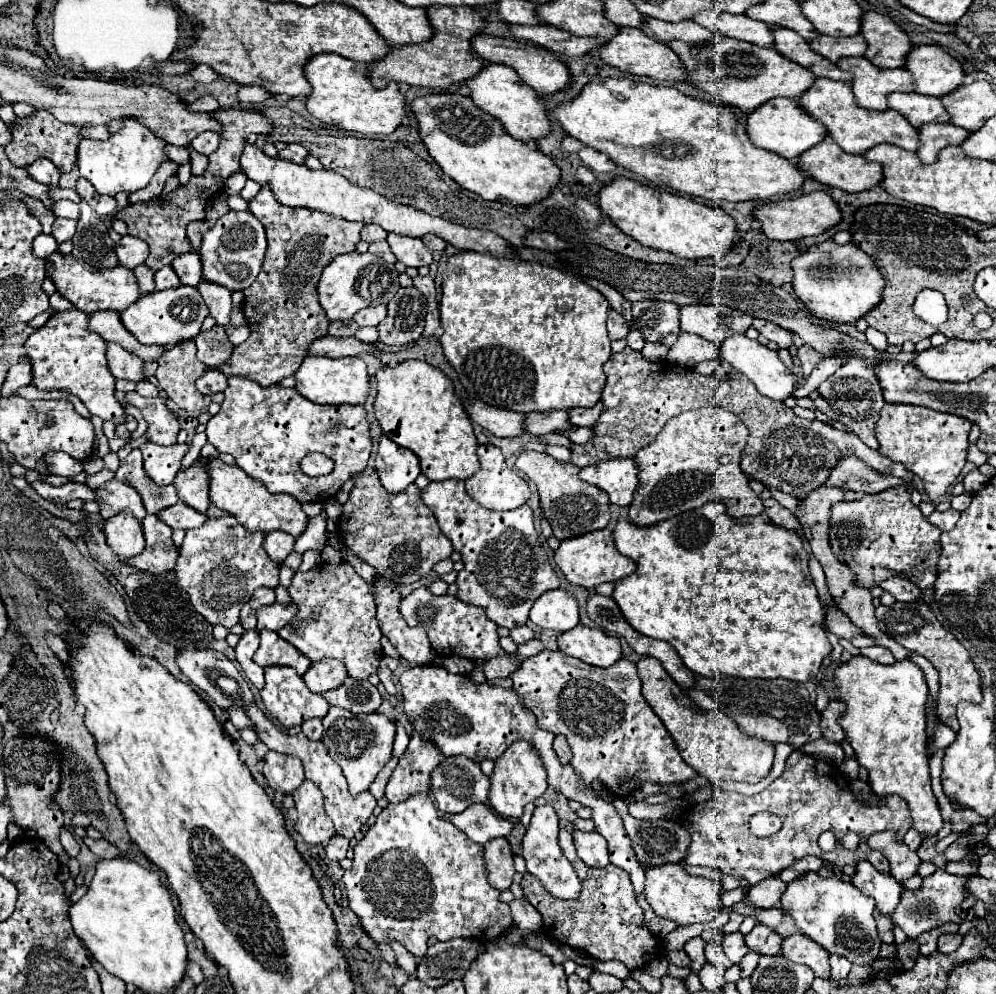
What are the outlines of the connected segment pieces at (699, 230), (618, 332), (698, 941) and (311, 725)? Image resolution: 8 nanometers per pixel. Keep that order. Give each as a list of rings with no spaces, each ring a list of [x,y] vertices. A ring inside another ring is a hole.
[[[617,176],[599,194],[601,210],[613,224],[655,250],[665,250],[681,258],[723,258],[735,242],[735,220],[717,206],[705,206],[691,198],[643,186],[625,176]]]
[[[609,310],[609,318],[607,318],[607,330],[609,330],[609,338],[611,340],[621,340],[627,338],[629,334],[629,324],[625,324],[623,316],[615,310]]]
[[[697,936],[697,938],[687,940],[683,950],[685,950],[687,956],[691,958],[691,964],[689,964],[691,972],[693,972],[693,974],[699,974],[699,970],[701,970],[701,968],[705,966],[705,962],[707,962],[707,958],[705,958],[705,942],[703,942],[703,938]]]
[[[311,718],[303,724],[303,734],[309,738],[309,740],[321,740],[323,738],[323,724],[319,718]]]

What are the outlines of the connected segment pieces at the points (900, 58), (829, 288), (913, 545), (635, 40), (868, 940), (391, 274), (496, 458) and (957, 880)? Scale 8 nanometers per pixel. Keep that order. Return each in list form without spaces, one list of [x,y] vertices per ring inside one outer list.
[[[867,12],[863,16],[861,34],[869,42],[865,58],[879,68],[901,68],[905,64],[907,52],[913,48],[905,30],[889,16],[877,12]]]
[[[833,240],[811,246],[805,254],[799,254],[791,268],[795,272],[793,292],[795,296],[809,308],[809,312],[817,318],[839,322],[839,324],[855,324],[859,318],[865,318],[875,304],[881,302],[885,278],[877,270],[875,260],[861,252],[855,244],[837,244]]]
[[[907,486],[887,488],[879,494],[867,494],[855,502],[837,502],[831,510],[831,548],[845,562],[857,578],[859,586],[875,588],[881,580],[901,576],[923,590],[923,600],[933,600],[933,584],[939,560],[939,536],[933,524],[911,502]]]
[[[621,28],[621,32],[615,38],[611,38],[611,42],[607,42],[599,50],[599,58],[605,64],[615,66],[615,68],[619,68],[623,72],[629,72],[629,74],[647,76],[647,78],[653,78],[653,80],[687,82],[687,72],[685,72],[685,66],[681,64],[679,56],[667,44],[661,44],[661,42],[649,38],[639,28]]]
[[[815,872],[807,874],[801,880],[789,882],[781,904],[789,916],[795,918],[797,928],[821,944],[829,954],[839,954],[851,960],[853,964],[871,964],[879,958],[881,940],[877,936],[873,910],[875,904],[869,896],[859,892],[853,884],[839,880],[839,876],[819,876]]]
[[[357,250],[337,256],[323,270],[319,286],[317,286],[319,302],[329,320],[349,320],[361,308],[367,308],[371,304],[373,306],[387,304],[397,290],[399,290],[399,272],[395,270],[395,266],[371,252],[361,254]]]
[[[493,444],[479,446],[477,456],[481,462],[481,470],[475,476],[471,476],[469,480],[465,480],[467,494],[473,500],[477,500],[481,506],[485,506],[489,510],[515,510],[517,506],[527,504],[527,500],[531,496],[529,484],[513,468],[507,466],[507,462],[505,462],[505,458],[497,446],[493,446]]]
[[[937,868],[931,876],[923,878],[919,890],[905,890],[901,894],[901,902],[889,914],[893,924],[897,924],[909,938],[917,938],[919,934],[937,928],[941,924],[953,922],[961,924],[963,918],[959,916],[959,906],[967,898],[967,876],[953,876],[941,868]]]

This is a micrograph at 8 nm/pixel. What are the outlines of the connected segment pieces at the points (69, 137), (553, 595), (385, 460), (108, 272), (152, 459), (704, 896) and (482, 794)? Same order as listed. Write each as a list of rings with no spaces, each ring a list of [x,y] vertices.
[[[35,110],[33,114],[29,114],[25,118],[17,118],[15,124],[9,126],[13,140],[5,146],[5,154],[11,160],[11,164],[19,166],[19,168],[31,166],[37,158],[49,158],[59,172],[71,172],[77,162],[79,142],[83,140],[81,128],[83,126],[61,124],[53,114],[49,114],[45,110]]]
[[[549,590],[533,604],[529,620],[541,628],[549,628],[559,634],[571,630],[579,624],[577,600],[565,590]]]
[[[381,436],[379,440],[375,468],[379,472],[379,480],[383,488],[387,488],[387,492],[393,494],[403,492],[421,474],[417,456],[411,450],[397,446],[387,436]]]
[[[53,252],[45,258],[49,264],[53,264],[53,272],[47,274],[57,292],[67,298],[77,310],[83,310],[87,314],[99,312],[99,310],[117,310],[123,312],[125,308],[129,308],[139,296],[139,286],[137,286],[137,278],[129,268],[117,266],[117,268],[93,268],[91,264],[85,264],[85,260],[77,260],[73,254],[65,256],[61,252]]]
[[[145,442],[141,446],[145,472],[159,486],[171,484],[173,478],[175,478],[175,474],[181,468],[181,458],[185,456],[187,450],[189,450],[187,444],[161,446],[161,444],[153,444],[153,442]]]
[[[663,864],[657,868],[645,868],[645,898],[653,912],[661,918],[675,920],[679,926],[695,922],[711,922],[721,910],[721,886],[709,878],[691,876],[681,864]]]
[[[449,756],[433,770],[431,796],[445,814],[459,814],[471,804],[487,802],[487,794],[489,778],[465,756]]]

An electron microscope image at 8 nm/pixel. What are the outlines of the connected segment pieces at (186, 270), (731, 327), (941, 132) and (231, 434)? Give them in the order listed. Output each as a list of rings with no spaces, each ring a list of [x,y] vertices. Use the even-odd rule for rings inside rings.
[[[187,252],[187,254],[179,254],[171,268],[177,272],[177,276],[181,278],[181,284],[185,286],[197,286],[201,282],[201,260],[197,252]]]
[[[681,306],[681,332],[697,334],[715,344],[733,334],[745,334],[751,322],[749,314],[727,306]]]
[[[925,124],[919,128],[921,146],[917,150],[917,156],[925,160],[925,164],[937,162],[939,150],[945,146],[959,146],[963,140],[969,138],[969,132],[963,128],[957,128],[953,124]]]
[[[229,378],[229,386],[225,388],[225,402],[221,404],[221,412],[215,414],[207,428],[207,440],[217,448],[217,452],[227,452],[235,458],[235,464],[255,480],[261,480],[269,492],[285,492],[295,496],[299,502],[327,502],[333,498],[339,488],[353,476],[367,468],[367,460],[371,454],[371,434],[369,434],[369,420],[367,410],[363,406],[321,406],[313,404],[311,400],[301,398],[295,388],[285,388],[281,384],[263,388],[257,382],[249,382],[243,378]],[[321,452],[331,456],[335,468],[327,476],[311,478],[301,472],[299,462],[311,454]]]

